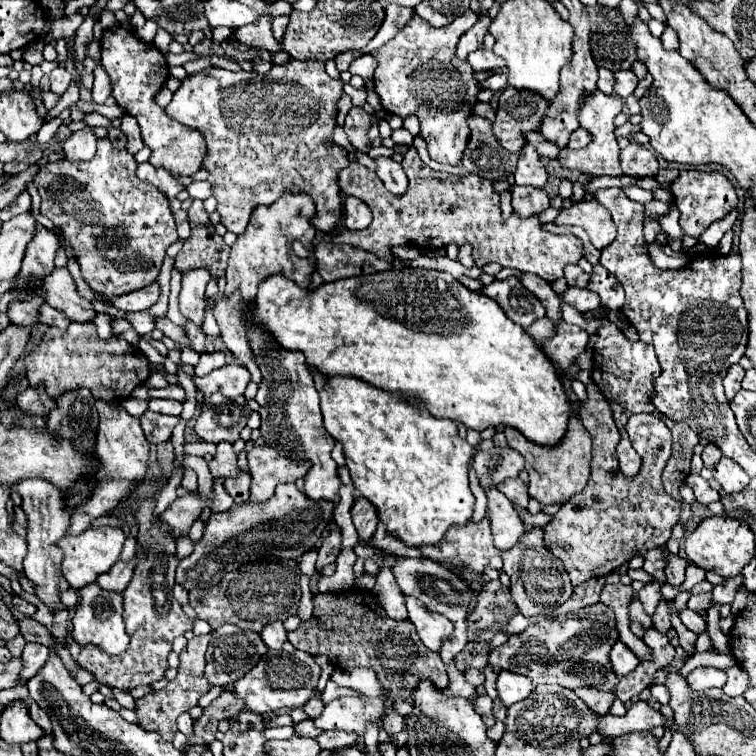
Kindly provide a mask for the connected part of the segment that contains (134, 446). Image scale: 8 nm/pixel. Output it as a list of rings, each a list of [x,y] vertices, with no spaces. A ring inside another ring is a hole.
[[[96,401],[96,409],[100,413],[98,443],[96,443],[96,455],[98,455],[96,483],[88,503],[82,505],[78,511],[70,513],[68,535],[78,535],[90,525],[92,519],[110,515],[114,509],[118,509],[130,497],[134,485],[146,477],[146,469],[148,469],[150,443],[142,435],[140,419],[132,417],[120,403],[108,405],[106,401]]]

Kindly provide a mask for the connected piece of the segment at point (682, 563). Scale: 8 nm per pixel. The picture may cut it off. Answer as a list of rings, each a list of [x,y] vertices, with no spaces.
[[[664,551],[664,553],[666,553],[666,569],[664,569],[666,581],[670,585],[678,587],[684,581],[684,571],[688,567],[688,561],[682,559],[682,557],[678,557],[678,555],[672,555],[670,551]]]

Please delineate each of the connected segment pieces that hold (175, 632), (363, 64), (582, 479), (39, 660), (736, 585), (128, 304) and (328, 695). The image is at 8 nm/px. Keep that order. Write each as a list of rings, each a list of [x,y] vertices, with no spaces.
[[[158,493],[142,499],[136,509],[138,521],[138,541],[136,541],[136,569],[128,589],[122,593],[124,597],[124,623],[126,633],[130,635],[130,645],[122,655],[102,655],[102,651],[94,651],[94,647],[84,647],[78,663],[96,675],[100,685],[110,685],[118,689],[132,689],[138,685],[150,685],[150,681],[158,681],[164,677],[168,669],[168,653],[172,651],[172,641],[184,631],[192,629],[192,621],[184,615],[180,603],[172,595],[174,587],[174,571],[178,567],[176,557],[176,539],[170,527],[162,523],[156,515]]]
[[[362,55],[358,59],[354,59],[350,63],[350,73],[352,75],[360,75],[364,81],[370,81],[372,79],[372,73],[374,73],[374,67],[376,67],[376,59],[374,57],[368,57],[368,55]]]
[[[560,373],[560,381],[562,381],[562,385],[566,389],[566,395],[568,395],[568,401],[572,405],[572,415],[568,419],[568,433],[562,437],[560,443],[556,443],[554,447],[542,447],[542,445],[530,441],[530,439],[526,439],[522,433],[518,433],[518,429],[504,427],[508,445],[526,459],[526,471],[528,471],[528,477],[530,477],[528,493],[540,505],[550,505],[550,503],[562,505],[562,503],[566,503],[566,499],[570,499],[570,495],[580,493],[586,487],[588,477],[590,477],[592,439],[590,439],[590,433],[586,431],[586,427],[582,425],[580,409],[578,409],[578,403],[576,403],[576,395],[574,395],[574,391],[570,387],[572,381],[564,373]]]
[[[26,643],[22,659],[26,661],[26,669],[22,669],[22,683],[26,683],[30,679],[30,675],[36,675],[38,667],[42,667],[42,663],[46,663],[48,647],[40,645],[40,643]]]
[[[736,575],[736,577],[724,579],[724,583],[714,587],[712,603],[730,603],[730,601],[734,601],[734,595],[742,587],[742,583],[744,583],[744,575]]]
[[[154,281],[148,287],[144,287],[140,291],[132,291],[128,295],[106,297],[106,295],[94,293],[92,301],[102,301],[102,303],[112,305],[112,307],[122,309],[122,311],[144,311],[144,309],[150,309],[158,301],[158,295],[160,295],[160,285]]]
[[[328,681],[326,689],[322,693],[322,701],[330,703],[332,699],[338,699],[338,697],[344,697],[344,695],[360,695],[360,693],[354,691],[354,689],[348,689],[348,687],[339,687],[334,681]]]

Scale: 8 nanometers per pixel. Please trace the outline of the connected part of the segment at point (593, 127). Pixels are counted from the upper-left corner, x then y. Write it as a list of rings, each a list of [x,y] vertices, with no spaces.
[[[594,91],[588,95],[580,97],[580,107],[578,107],[578,121],[584,129],[588,129],[592,133],[592,143],[588,147],[572,151],[569,147],[561,149],[557,161],[562,163],[562,167],[568,167],[571,170],[578,170],[583,174],[589,174],[591,177],[596,176],[620,176],[618,141],[614,135],[614,117],[622,111],[622,99],[618,95],[604,95],[602,91]]]

